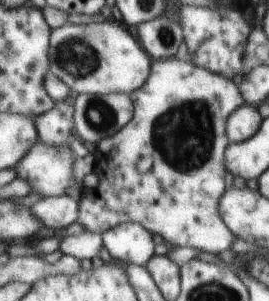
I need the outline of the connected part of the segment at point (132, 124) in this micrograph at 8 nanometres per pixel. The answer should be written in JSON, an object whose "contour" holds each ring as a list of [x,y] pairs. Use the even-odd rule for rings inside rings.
{"contour":[[[153,60],[152,74],[139,90],[128,94],[133,113],[126,123],[111,137],[95,144],[94,165],[97,173],[95,189],[81,189],[77,219],[85,232],[102,235],[120,223],[138,223],[157,233],[163,241],[173,246],[190,247],[206,253],[221,253],[231,249],[234,235],[217,215],[217,201],[225,189],[224,151],[227,149],[225,119],[243,104],[237,86],[226,76],[199,67],[189,60]],[[143,157],[151,159],[146,173],[139,173],[135,163]]]}

